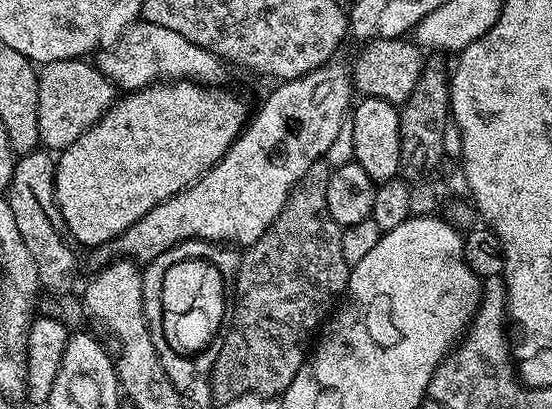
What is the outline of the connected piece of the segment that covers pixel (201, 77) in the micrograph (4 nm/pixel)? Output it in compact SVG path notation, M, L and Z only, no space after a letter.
M137 20L112 46L98 51L97 65L103 75L123 92L143 90L147 86L156 85L160 80L212 84L222 80L225 69L223 59L213 52L185 40L185 36L178 32L146 20Z

